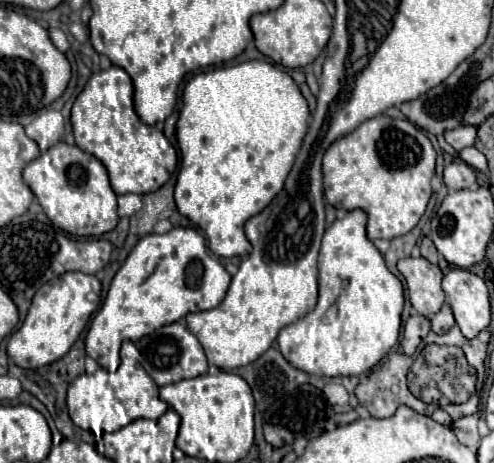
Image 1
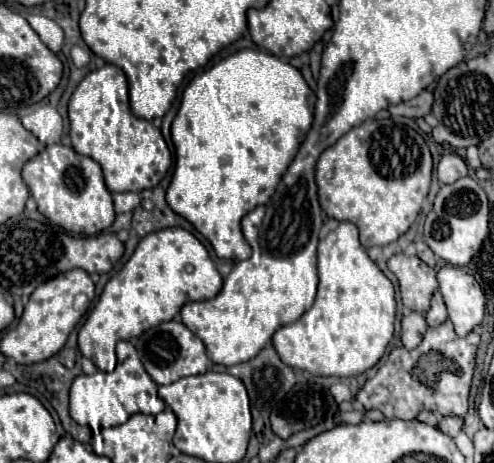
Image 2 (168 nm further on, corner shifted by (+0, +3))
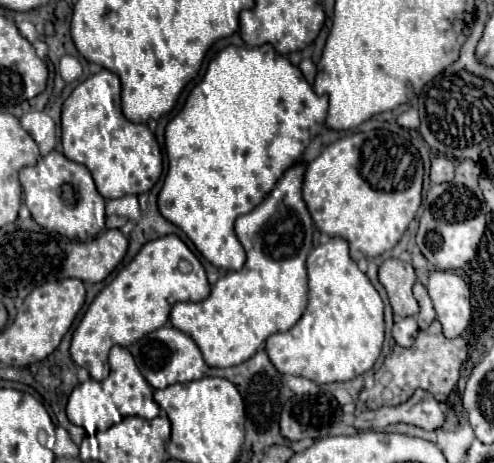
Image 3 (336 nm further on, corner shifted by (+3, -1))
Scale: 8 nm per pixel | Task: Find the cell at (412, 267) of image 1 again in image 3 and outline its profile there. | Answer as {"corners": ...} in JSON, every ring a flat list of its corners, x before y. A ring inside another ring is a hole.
{"corners":[[384,260,378,268,378,280,388,294,388,302,398,316,416,316,418,302,412,296,416,274,412,264,402,260]]}

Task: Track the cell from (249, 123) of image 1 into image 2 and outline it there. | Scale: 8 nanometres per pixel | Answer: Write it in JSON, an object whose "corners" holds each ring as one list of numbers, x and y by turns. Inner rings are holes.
{"corners":[[241,50,197,74,183,90,179,112,171,124,175,172,167,188,169,206,187,218,213,246,219,258,245,260,251,248,241,232,241,218,259,204,267,204,285,170,295,158,313,122,315,94,301,72,277,56,261,50]]}

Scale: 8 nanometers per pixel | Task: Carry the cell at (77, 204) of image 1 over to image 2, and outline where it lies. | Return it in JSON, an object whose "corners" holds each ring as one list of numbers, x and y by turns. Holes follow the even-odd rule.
{"corners":[[51,144,43,148,23,166,23,180,29,188,30,196,35,198,39,212,67,232,95,236,109,228,115,220,113,198,105,186,101,166,93,158,77,154,69,146]]}

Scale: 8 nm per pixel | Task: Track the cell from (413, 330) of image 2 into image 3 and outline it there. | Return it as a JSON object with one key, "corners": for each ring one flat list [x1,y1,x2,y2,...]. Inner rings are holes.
{"corners":[[412,316,396,320,396,324,392,328,392,338,396,340,396,344,406,346,406,348,414,342,416,334,418,334,418,324,416,324,416,320]]}

